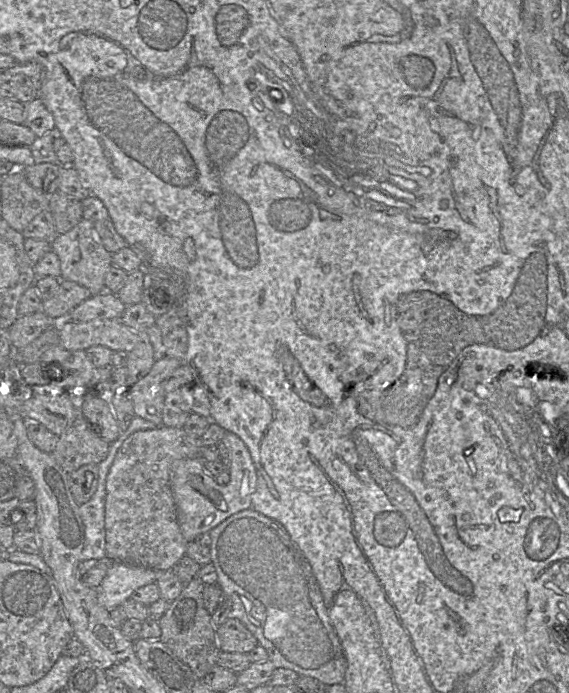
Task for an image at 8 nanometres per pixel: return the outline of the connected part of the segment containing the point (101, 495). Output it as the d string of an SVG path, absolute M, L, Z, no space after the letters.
M135 415L126 431L110 443L107 457L98 464L99 478L96 492L89 501L79 506L80 516L85 528L85 543L81 553L81 561L107 559L105 534L106 479L117 451L132 433L156 428L158 426L153 422Z

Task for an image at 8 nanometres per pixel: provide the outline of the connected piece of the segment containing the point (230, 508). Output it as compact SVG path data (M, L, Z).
M226 431L221 442L225 443L230 453L230 481L226 485L219 485L207 473L201 458L180 459L171 466L170 488L180 530L187 542L193 542L197 536L210 532L231 515L252 506L252 496L257 486L257 472L250 452L245 443L233 432Z

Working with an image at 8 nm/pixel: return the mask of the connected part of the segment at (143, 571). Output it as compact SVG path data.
M111 562L97 588L98 600L107 610L121 606L135 590L157 582L157 571L120 562Z

